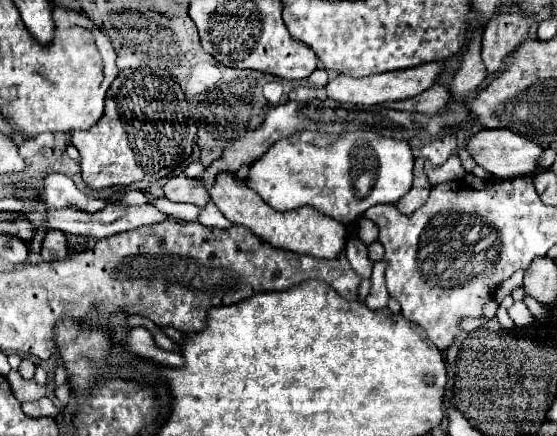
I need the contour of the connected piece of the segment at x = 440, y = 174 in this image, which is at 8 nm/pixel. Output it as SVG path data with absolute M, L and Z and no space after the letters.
M457 153L451 155L451 157L447 159L445 165L435 167L435 169L429 169L427 173L429 173L431 185L435 185L435 183L443 183L443 181L461 181L461 179L467 175L465 169L463 169L463 165L461 165L461 159L459 159Z

